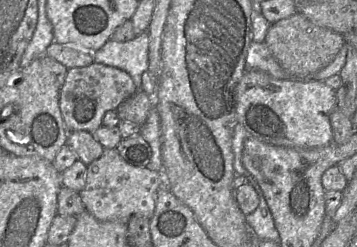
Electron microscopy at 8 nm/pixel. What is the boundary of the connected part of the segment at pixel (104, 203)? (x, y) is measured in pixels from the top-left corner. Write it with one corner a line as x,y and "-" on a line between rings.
105,149
101,157
87,166
85,187
79,192
85,211
103,222
127,224
134,215
151,219
157,192
164,184
158,172
128,164
116,149

